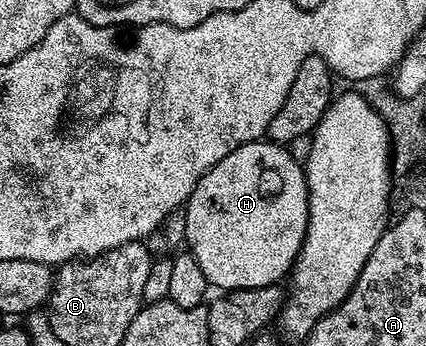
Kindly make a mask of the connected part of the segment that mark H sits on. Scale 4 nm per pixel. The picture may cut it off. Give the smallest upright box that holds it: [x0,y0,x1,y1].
[185,140,308,292]

